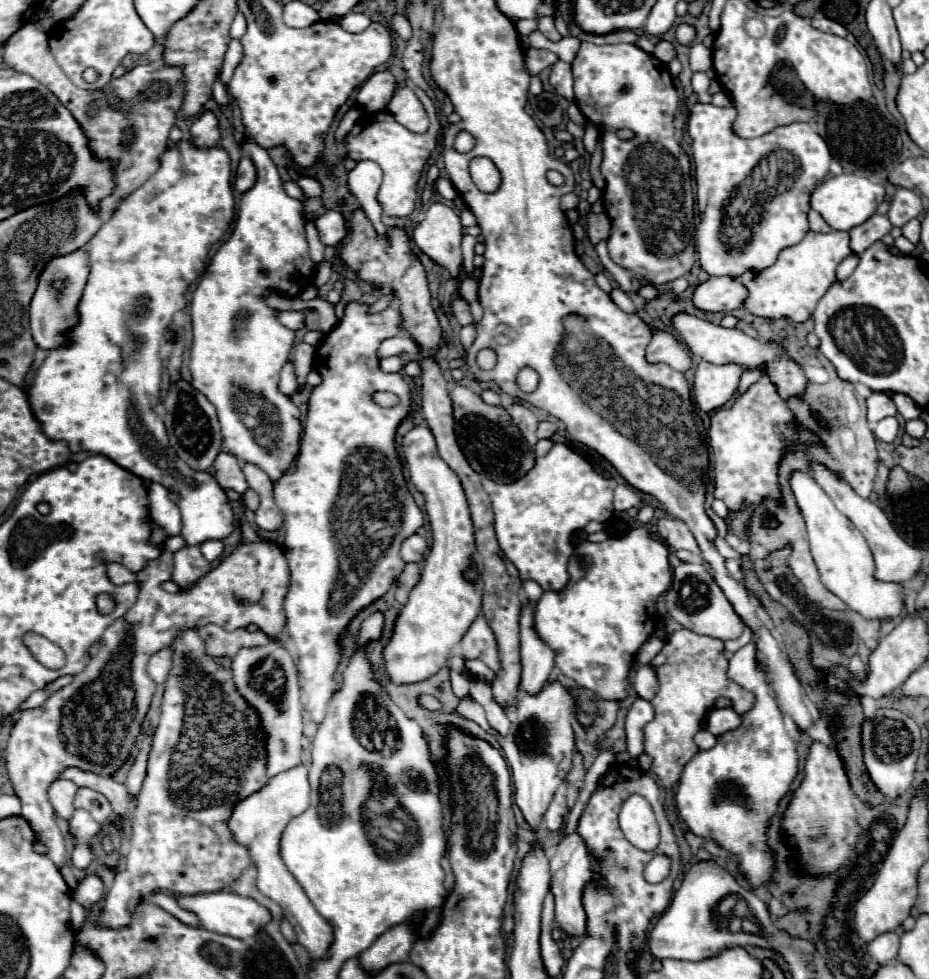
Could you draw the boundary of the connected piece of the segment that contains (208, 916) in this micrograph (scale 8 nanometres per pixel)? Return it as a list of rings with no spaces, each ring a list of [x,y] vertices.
[[[211,892],[211,894],[197,894],[197,896],[175,894],[175,900],[181,908],[195,912],[205,930],[227,934],[227,936],[241,938],[241,940],[255,936],[263,926],[267,926],[273,920],[271,912],[263,904],[259,904],[253,898],[239,896],[239,894],[229,894],[229,892]]]

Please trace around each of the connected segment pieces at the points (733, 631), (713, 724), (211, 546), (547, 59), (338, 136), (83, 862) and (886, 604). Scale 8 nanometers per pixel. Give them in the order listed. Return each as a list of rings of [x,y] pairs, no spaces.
[[[679,562],[673,566],[673,582],[671,588],[665,592],[667,612],[673,620],[677,620],[683,628],[689,628],[697,634],[705,634],[719,640],[731,640],[739,638],[743,632],[743,620],[739,614],[735,614],[735,608],[719,590],[719,584],[715,578],[711,578],[711,570],[707,570],[705,564],[691,564],[691,562]]]
[[[713,708],[707,716],[707,730],[711,734],[725,734],[727,730],[735,730],[739,726],[741,716],[731,708]]]
[[[207,540],[207,542],[203,542],[201,546],[201,552],[203,552],[203,556],[209,560],[209,562],[213,562],[213,560],[217,560],[221,554],[223,554],[223,542],[221,540]]]
[[[529,49],[525,53],[525,67],[529,74],[538,75],[553,64],[550,53],[544,49]]]
[[[351,108],[345,116],[343,116],[343,120],[339,122],[339,126],[337,126],[337,132],[335,132],[335,140],[337,140],[337,144],[341,144],[341,140],[343,140],[343,136],[355,126],[355,122],[361,118],[361,110],[359,108]]]
[[[79,842],[73,850],[73,856],[71,856],[71,862],[75,868],[87,868],[93,860],[93,850],[91,850],[91,844],[89,842]]]
[[[795,472],[791,478],[791,490],[805,516],[811,554],[817,564],[821,582],[839,596],[849,610],[859,612],[867,620],[893,620],[903,612],[905,588],[899,582],[879,582],[875,578],[875,560],[859,530],[835,508],[819,484],[803,474]]]

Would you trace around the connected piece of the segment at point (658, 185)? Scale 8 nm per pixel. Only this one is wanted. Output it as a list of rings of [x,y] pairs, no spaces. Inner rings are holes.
[[[581,42],[581,48],[573,60],[573,78],[577,106],[587,120],[595,122],[603,130],[601,172],[607,180],[603,190],[603,206],[611,220],[611,234],[607,238],[611,260],[643,276],[655,286],[687,274],[695,264],[691,158],[673,138],[673,118],[679,106],[679,94],[667,66],[635,44],[597,46],[591,42]],[[619,128],[629,128],[633,138],[619,140],[615,134]]]

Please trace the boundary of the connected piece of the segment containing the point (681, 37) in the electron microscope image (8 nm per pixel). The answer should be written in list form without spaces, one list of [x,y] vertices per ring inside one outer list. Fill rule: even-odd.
[[[687,24],[677,26],[677,42],[679,44],[689,44],[689,42],[693,42],[693,38],[695,38],[695,28],[693,26],[687,26]]]

